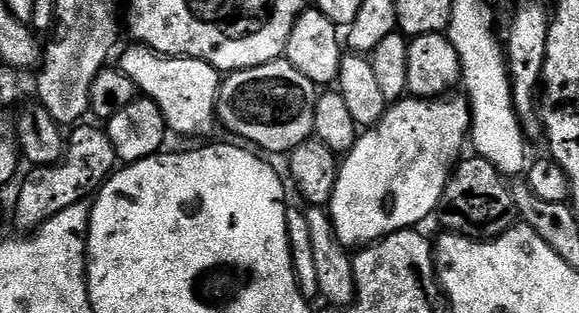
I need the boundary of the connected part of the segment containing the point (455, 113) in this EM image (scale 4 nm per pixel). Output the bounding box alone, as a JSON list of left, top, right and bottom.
[327,96,471,248]

